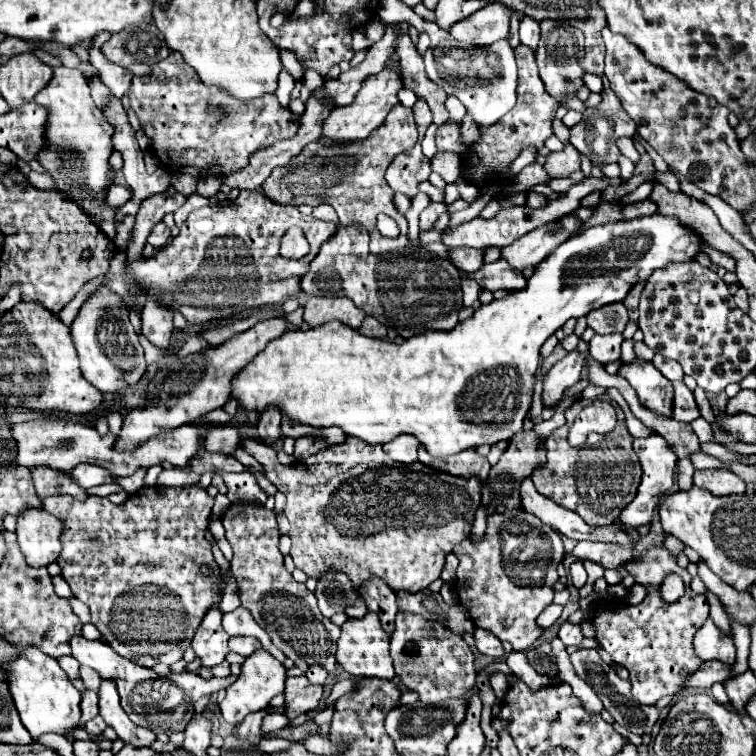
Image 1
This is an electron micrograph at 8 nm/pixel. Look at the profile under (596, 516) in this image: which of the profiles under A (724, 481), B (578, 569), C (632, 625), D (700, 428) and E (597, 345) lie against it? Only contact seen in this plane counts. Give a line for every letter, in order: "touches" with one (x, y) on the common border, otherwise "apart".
A: apart
B: apart
C: apart
D: apart
E: apart

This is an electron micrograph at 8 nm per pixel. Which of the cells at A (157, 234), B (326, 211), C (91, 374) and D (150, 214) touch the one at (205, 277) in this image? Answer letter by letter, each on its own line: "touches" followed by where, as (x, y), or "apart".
A: touches (163, 246)
B: touches (324, 220)
C: touches (120, 299)
D: touches (131, 260)

